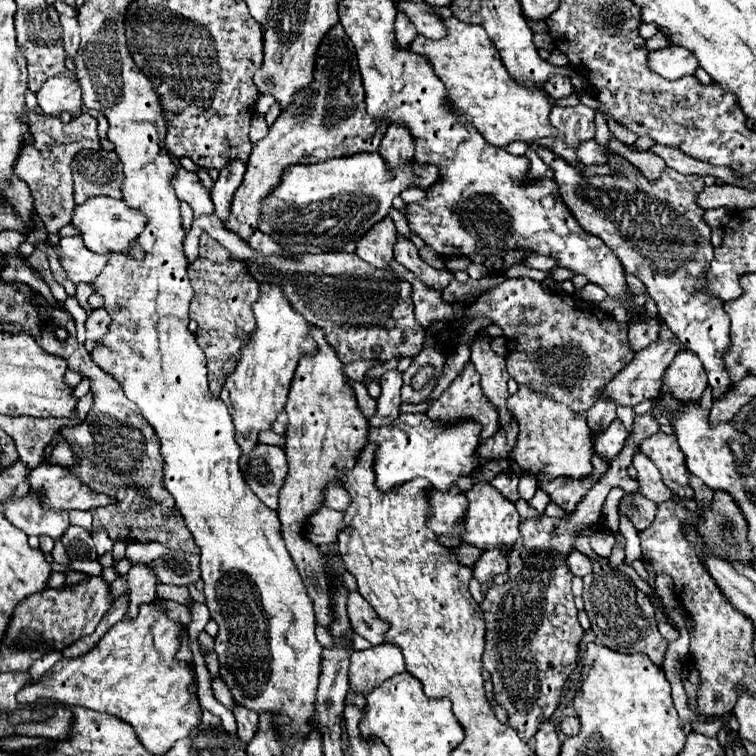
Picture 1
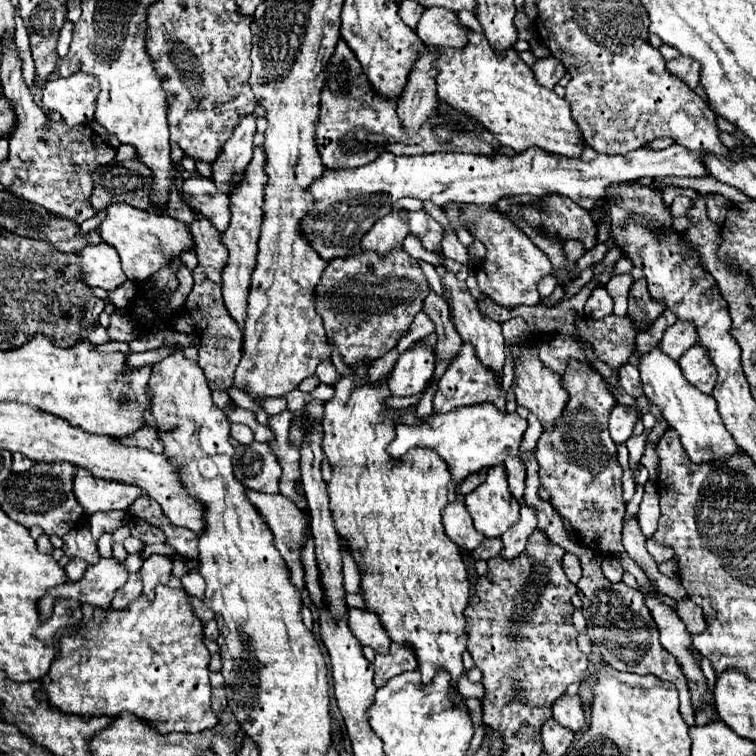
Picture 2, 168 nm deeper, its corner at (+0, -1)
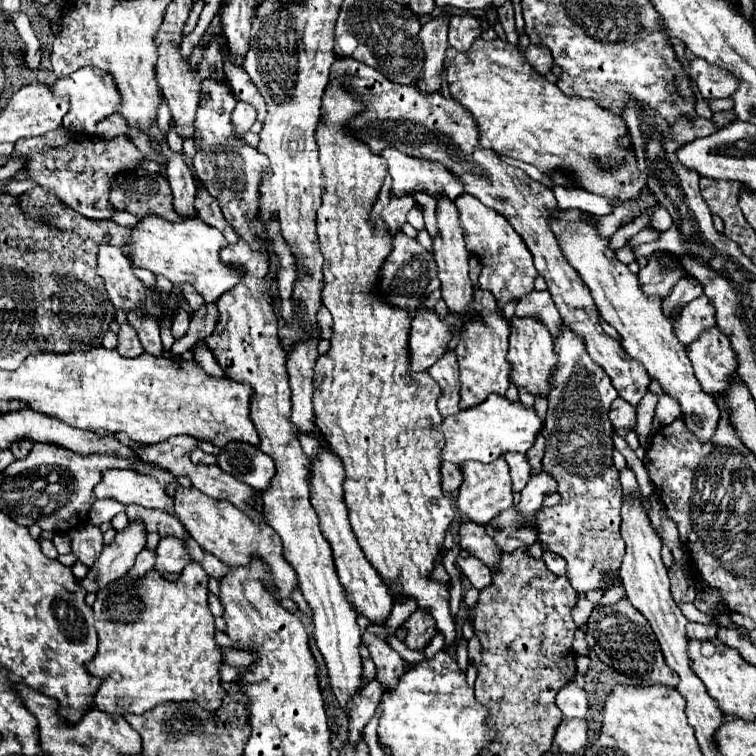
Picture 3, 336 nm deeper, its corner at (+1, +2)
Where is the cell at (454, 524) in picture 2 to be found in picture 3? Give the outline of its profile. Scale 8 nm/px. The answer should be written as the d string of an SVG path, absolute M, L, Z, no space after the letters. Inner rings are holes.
M464 522L464 524L460 524L458 538L460 538L462 550L476 556L490 570L494 570L494 572L498 570L498 562L500 562L502 552L498 550L498 546L494 546L494 542L486 534L484 526L478 526L474 522Z

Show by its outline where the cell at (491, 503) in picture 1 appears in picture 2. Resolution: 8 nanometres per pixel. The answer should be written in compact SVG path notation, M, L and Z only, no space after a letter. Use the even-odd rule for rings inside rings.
M503 465L491 467L483 485L463 497L473 525L487 539L501 537L515 521L519 521L519 503L507 489Z

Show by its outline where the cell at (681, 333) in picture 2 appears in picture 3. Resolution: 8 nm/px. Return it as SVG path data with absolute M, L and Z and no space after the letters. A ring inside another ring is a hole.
M706 296L696 298L694 302L688 302L682 308L682 314L674 320L674 332L684 346L694 342L700 332L712 326L716 326L714 306L710 306L710 300Z

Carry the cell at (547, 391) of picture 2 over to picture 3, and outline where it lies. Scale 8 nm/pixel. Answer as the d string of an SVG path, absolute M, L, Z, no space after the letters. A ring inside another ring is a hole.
M512 316L512 320L510 320L510 348L508 348L506 360L512 364L510 376L512 376L516 386L526 388L534 396L548 394L548 390L550 390L548 380L552 374L552 368L556 366L556 352L554 352L552 336L550 336L548 328L540 322L540 318L536 318L536 316L524 316L524 318Z

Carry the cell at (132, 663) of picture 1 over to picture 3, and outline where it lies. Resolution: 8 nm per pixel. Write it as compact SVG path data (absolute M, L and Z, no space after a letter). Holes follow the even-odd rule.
M188 564L178 580L166 580L158 570L148 570L144 576L130 578L128 582L116 580L104 590L98 590L94 612L96 616L96 630L98 630L98 654L88 664L88 670L102 678L102 686L94 698L94 704L102 712L110 714L144 714L146 710L154 708L160 702L184 702L184 700L198 700L206 710L214 712L220 708L224 690L220 680L220 666L224 662L222 648L214 640L216 626L214 616L208 606L208 572L198 564ZM118 672L122 680L112 680L110 674Z

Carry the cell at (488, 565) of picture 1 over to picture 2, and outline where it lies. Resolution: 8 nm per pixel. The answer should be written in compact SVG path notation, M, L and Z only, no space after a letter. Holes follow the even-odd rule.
M527 505L521 507L521 519L519 523L515 523L511 529L507 529L501 537L503 541L503 553L499 553L499 557L517 557L519 553L523 553L525 545L527 545L527 537L531 535L531 531L537 527L537 517L535 511Z

